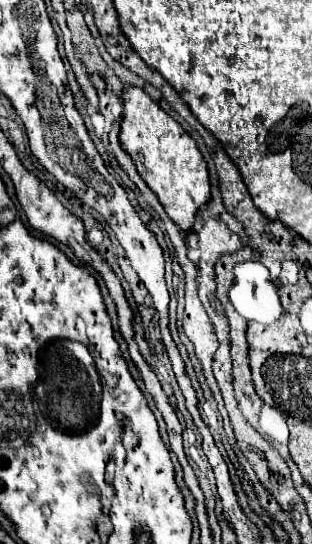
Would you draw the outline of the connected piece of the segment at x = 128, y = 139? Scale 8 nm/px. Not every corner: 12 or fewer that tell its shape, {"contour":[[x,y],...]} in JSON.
{"contour":[[127,87],[121,147],[167,215],[195,231],[211,199],[193,137]]}

